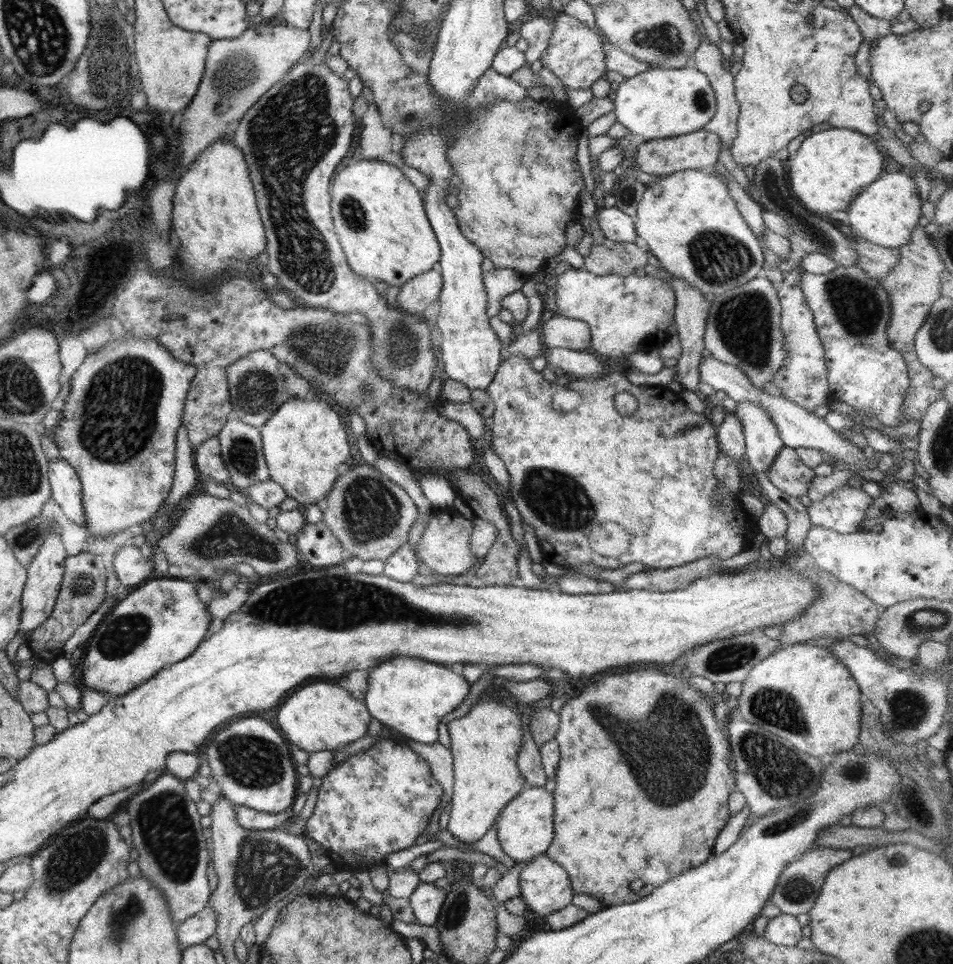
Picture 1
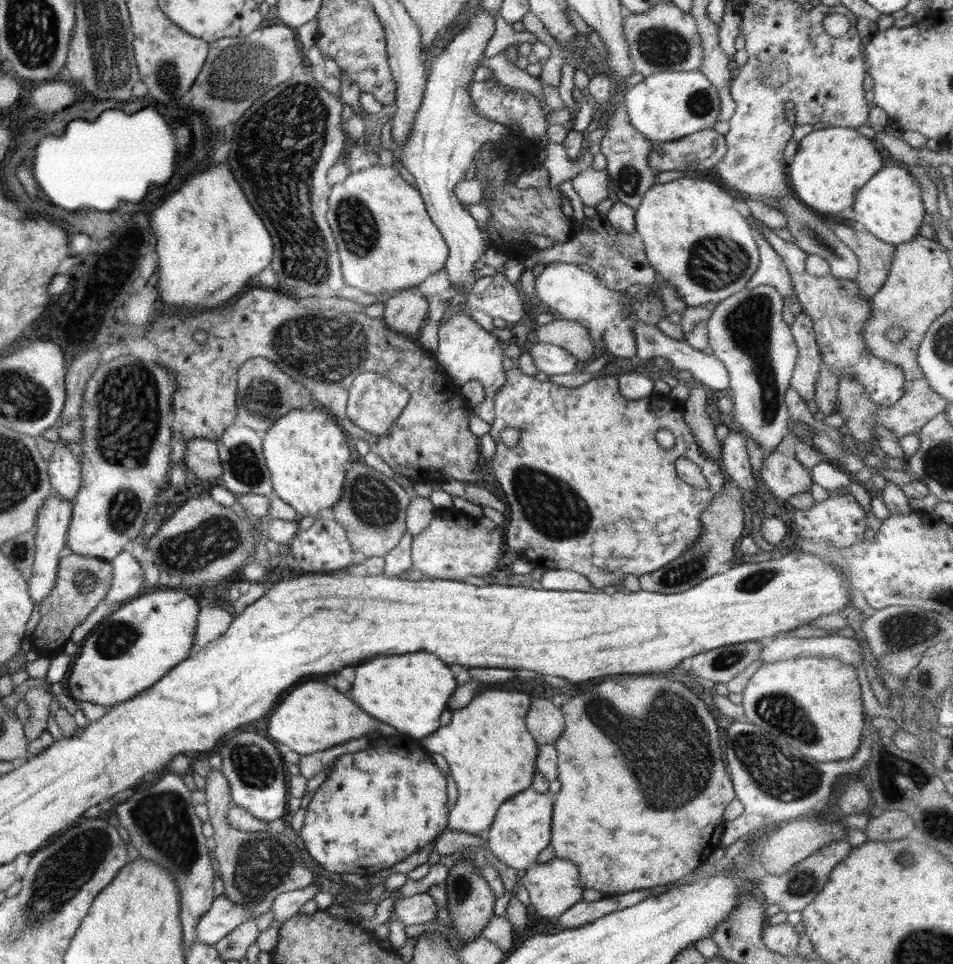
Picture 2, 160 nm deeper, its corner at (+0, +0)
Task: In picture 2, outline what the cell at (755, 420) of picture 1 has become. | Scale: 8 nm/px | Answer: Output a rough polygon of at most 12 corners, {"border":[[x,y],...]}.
{"border":[[770,284],[720,301],[708,351],[731,421],[766,454],[791,431],[798,351]]}

